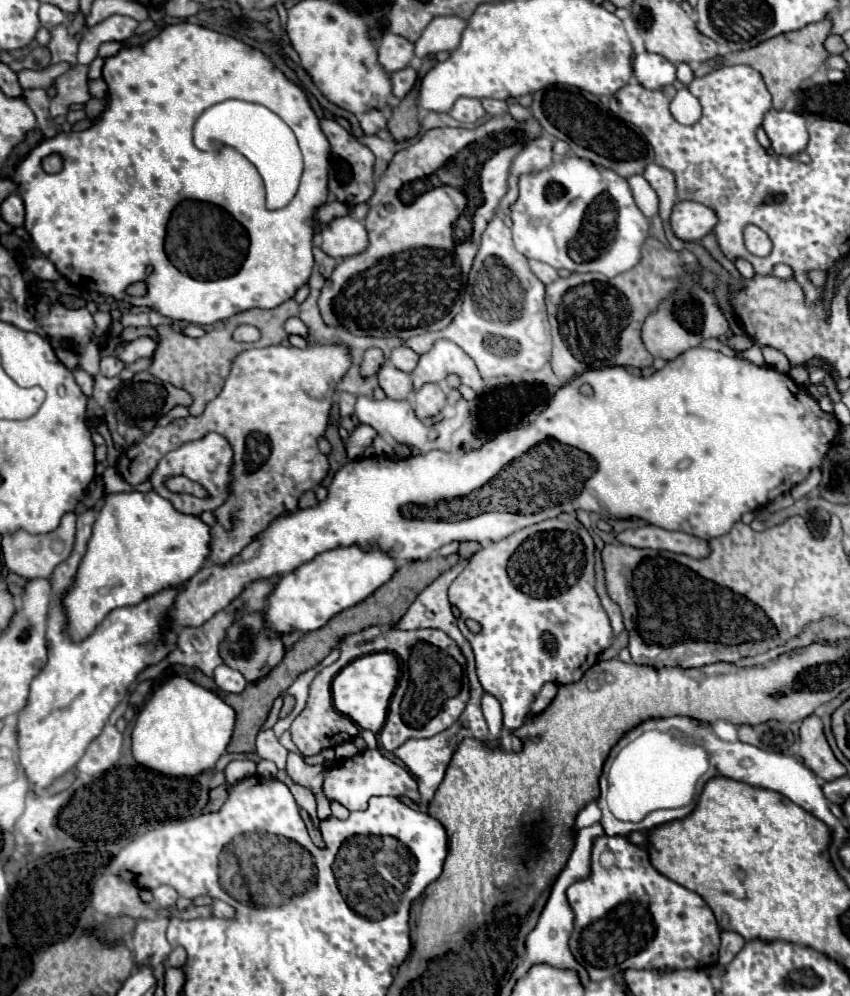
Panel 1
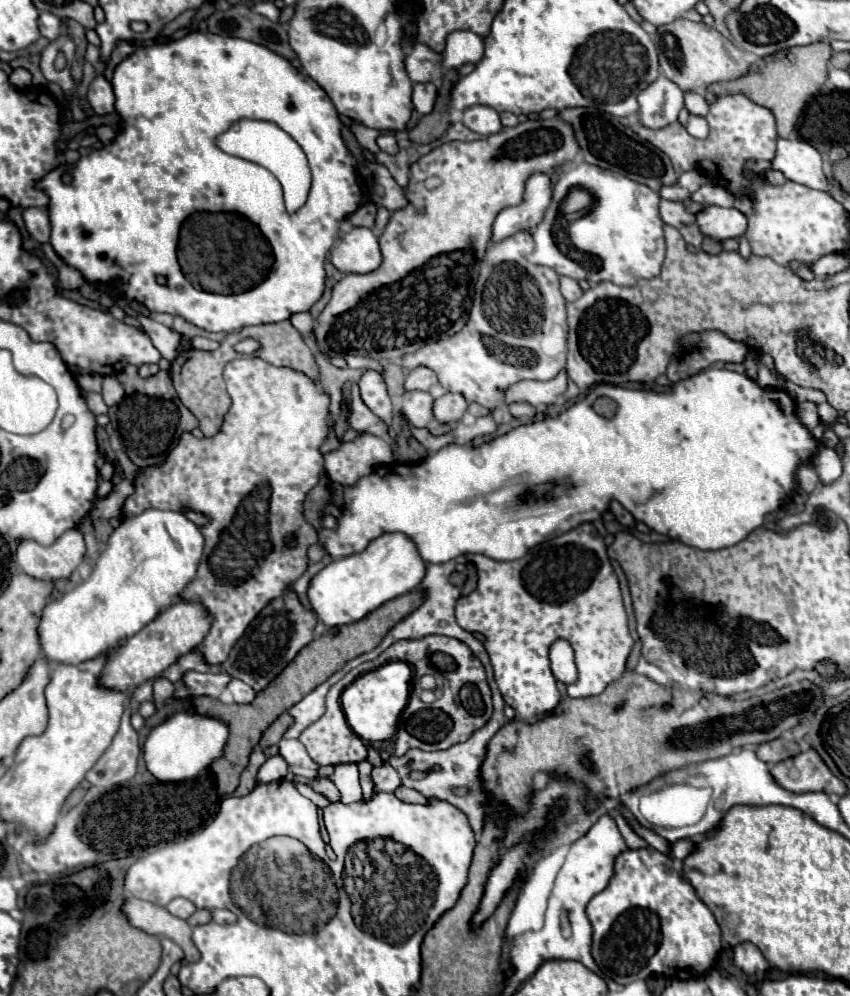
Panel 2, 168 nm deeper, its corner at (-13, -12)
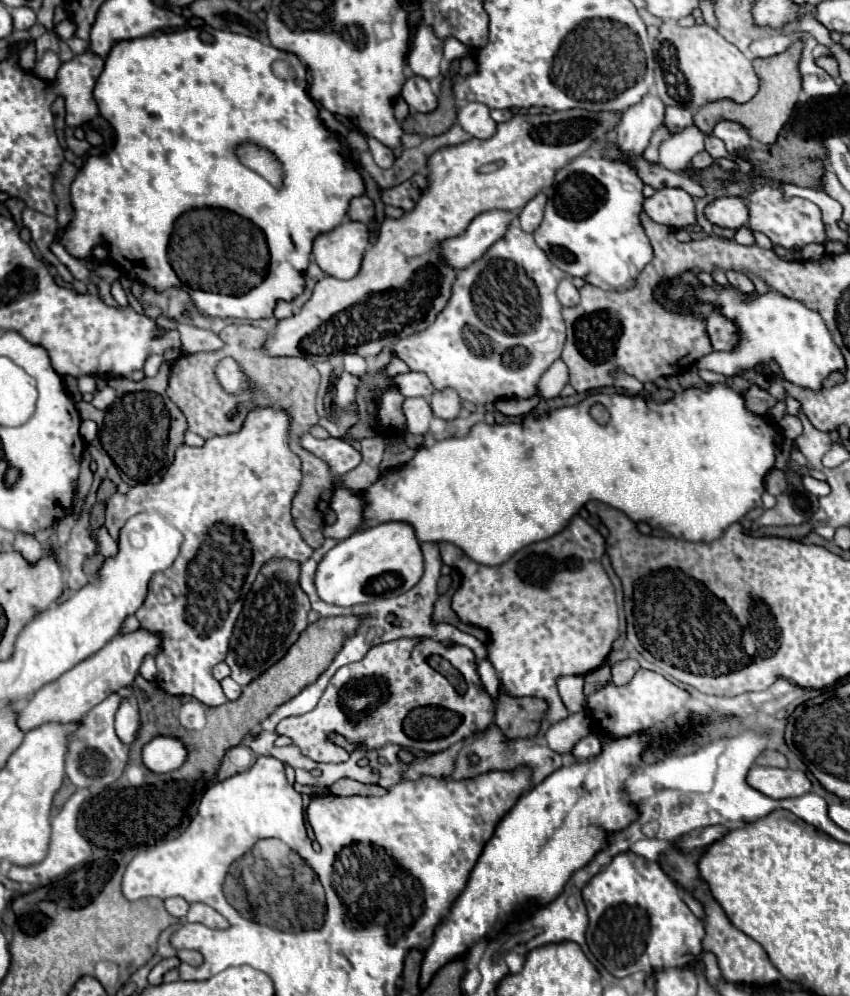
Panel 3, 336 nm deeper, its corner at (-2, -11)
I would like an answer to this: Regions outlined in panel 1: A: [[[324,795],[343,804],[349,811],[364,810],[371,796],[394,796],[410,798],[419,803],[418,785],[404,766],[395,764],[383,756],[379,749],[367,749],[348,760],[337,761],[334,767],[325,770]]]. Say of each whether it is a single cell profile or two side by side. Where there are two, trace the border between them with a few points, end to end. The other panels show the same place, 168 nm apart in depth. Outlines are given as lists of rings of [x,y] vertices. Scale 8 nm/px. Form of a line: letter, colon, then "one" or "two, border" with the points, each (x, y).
A: one

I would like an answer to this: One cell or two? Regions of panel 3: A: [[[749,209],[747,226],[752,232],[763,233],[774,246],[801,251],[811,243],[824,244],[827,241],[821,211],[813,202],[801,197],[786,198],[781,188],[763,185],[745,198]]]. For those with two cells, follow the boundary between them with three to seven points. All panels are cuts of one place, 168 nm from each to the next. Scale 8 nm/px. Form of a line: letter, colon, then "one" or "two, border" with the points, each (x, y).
A: one

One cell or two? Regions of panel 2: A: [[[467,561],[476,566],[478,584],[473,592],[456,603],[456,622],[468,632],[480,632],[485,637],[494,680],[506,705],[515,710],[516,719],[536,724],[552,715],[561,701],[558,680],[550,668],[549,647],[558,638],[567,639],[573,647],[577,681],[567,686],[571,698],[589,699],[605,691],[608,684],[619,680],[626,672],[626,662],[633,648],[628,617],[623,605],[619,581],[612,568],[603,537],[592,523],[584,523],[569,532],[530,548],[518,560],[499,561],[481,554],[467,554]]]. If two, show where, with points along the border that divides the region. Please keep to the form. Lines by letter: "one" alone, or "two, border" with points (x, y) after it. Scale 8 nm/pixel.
A: one

